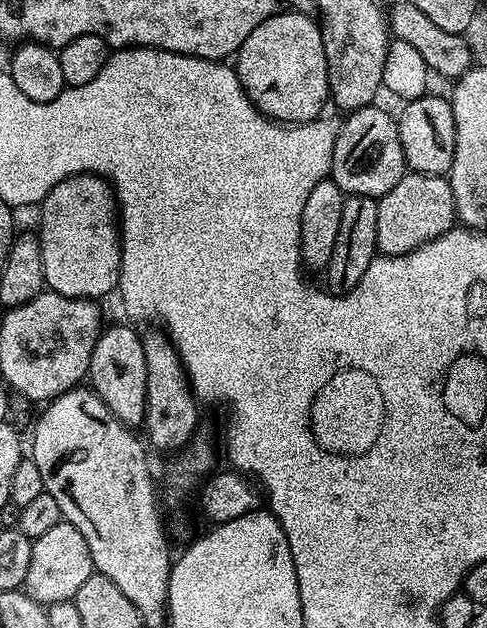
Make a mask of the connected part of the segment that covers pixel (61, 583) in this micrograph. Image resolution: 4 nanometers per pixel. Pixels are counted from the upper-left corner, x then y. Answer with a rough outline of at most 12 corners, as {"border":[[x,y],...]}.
{"border":[[66,521],[34,539],[25,591],[36,603],[74,600],[95,571]]}

